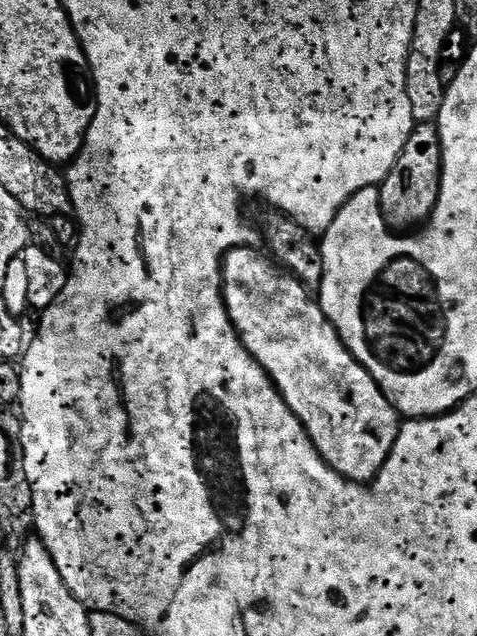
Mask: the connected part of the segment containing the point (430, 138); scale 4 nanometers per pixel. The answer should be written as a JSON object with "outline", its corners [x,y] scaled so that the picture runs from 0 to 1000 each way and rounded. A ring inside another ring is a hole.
{"outline":[[[914,192],[876,193],[860,204],[853,228],[828,253],[828,266],[799,286],[799,333],[824,360],[866,360],[872,351],[889,352],[908,336],[925,302],[925,212]]]}

